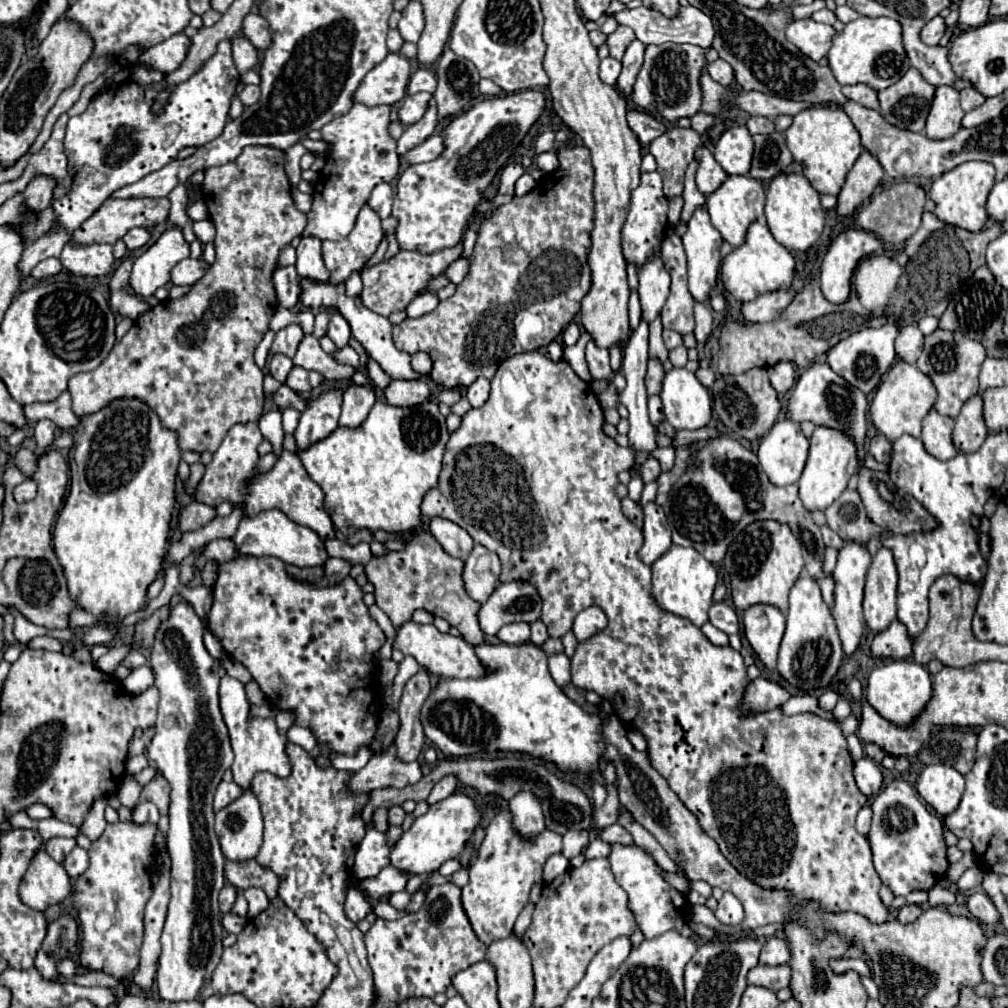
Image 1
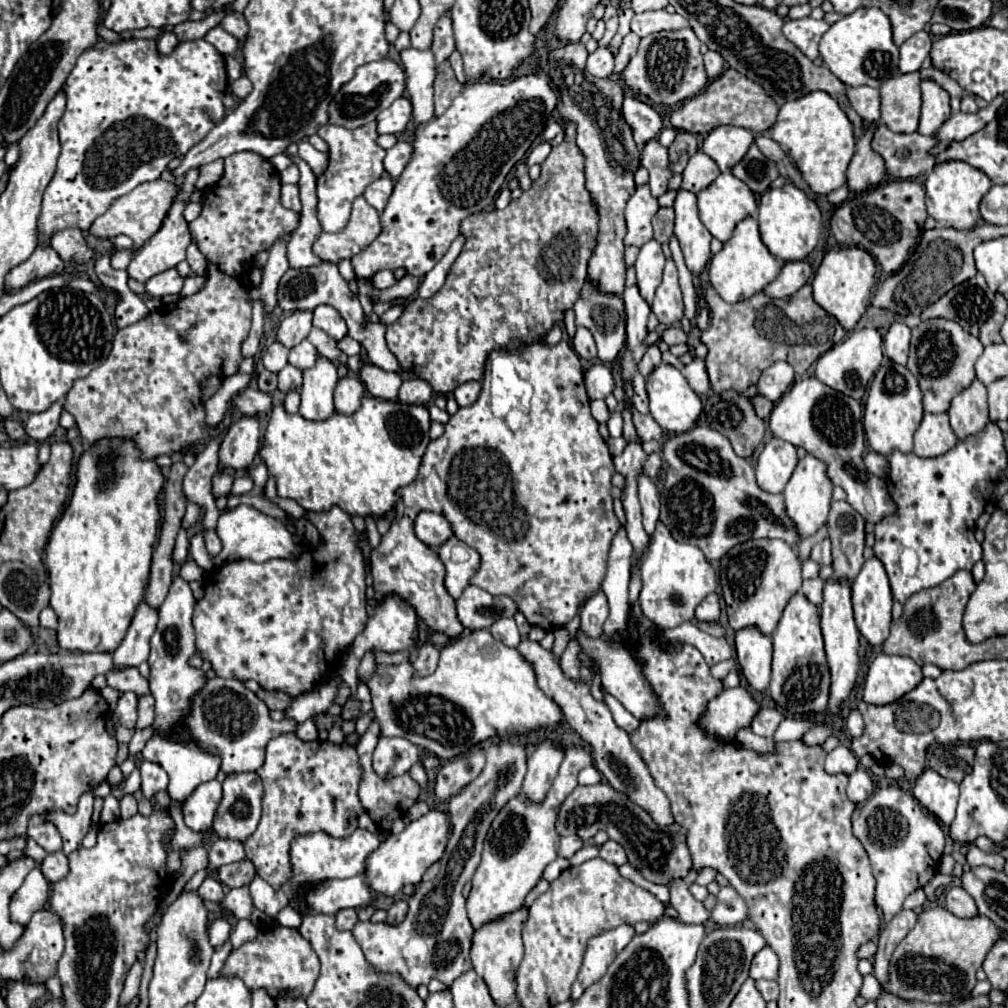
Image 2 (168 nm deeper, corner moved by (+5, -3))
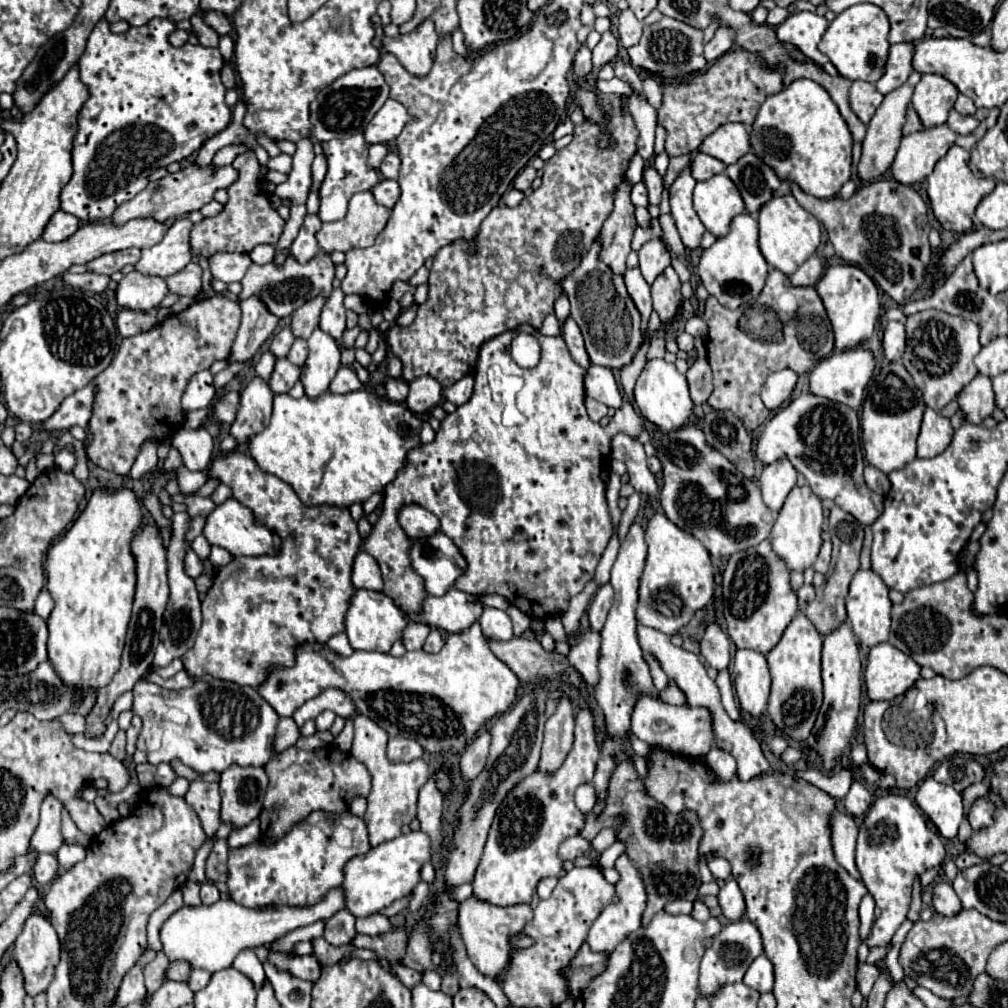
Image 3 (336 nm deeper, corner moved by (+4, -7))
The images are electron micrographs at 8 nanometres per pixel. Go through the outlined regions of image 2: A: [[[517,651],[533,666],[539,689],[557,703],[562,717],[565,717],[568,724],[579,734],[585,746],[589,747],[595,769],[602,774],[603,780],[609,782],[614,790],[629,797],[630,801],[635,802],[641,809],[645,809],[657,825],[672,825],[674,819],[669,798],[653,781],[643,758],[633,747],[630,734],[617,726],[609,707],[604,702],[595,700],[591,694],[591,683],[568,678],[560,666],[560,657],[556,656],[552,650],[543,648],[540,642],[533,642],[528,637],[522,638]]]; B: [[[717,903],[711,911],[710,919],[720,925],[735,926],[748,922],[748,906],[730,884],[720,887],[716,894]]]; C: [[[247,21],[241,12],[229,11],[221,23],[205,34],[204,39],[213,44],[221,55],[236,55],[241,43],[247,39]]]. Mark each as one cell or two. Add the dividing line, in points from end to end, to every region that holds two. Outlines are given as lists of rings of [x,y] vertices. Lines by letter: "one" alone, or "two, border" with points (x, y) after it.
A: one
B: one
C: two, border (217, 25), (220, 25), (230, 33), (240, 44)

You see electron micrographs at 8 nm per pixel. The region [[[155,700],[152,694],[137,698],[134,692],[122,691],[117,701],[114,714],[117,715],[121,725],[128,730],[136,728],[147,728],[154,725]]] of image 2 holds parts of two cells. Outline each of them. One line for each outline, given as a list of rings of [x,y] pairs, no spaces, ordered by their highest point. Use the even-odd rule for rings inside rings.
[[[122,691],[117,701],[114,714],[117,715],[121,725],[128,730],[135,729],[138,719],[138,698],[134,692]]]
[[[148,693],[146,696],[138,698],[138,719],[136,728],[147,728],[147,726],[154,725],[154,707],[155,700],[152,694]]]

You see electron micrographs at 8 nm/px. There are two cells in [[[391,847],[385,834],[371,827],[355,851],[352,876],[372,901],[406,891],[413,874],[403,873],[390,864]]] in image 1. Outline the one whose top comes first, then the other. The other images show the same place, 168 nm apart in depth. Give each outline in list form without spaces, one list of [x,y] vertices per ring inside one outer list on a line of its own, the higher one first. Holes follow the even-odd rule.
[[[371,827],[355,851],[352,876],[357,880],[374,878],[383,867],[390,864],[391,847],[385,834]]]
[[[387,865],[374,878],[357,880],[356,882],[357,887],[360,887],[366,893],[367,898],[377,901],[396,892],[406,891],[406,886],[412,876],[413,874],[403,873],[402,870]]]

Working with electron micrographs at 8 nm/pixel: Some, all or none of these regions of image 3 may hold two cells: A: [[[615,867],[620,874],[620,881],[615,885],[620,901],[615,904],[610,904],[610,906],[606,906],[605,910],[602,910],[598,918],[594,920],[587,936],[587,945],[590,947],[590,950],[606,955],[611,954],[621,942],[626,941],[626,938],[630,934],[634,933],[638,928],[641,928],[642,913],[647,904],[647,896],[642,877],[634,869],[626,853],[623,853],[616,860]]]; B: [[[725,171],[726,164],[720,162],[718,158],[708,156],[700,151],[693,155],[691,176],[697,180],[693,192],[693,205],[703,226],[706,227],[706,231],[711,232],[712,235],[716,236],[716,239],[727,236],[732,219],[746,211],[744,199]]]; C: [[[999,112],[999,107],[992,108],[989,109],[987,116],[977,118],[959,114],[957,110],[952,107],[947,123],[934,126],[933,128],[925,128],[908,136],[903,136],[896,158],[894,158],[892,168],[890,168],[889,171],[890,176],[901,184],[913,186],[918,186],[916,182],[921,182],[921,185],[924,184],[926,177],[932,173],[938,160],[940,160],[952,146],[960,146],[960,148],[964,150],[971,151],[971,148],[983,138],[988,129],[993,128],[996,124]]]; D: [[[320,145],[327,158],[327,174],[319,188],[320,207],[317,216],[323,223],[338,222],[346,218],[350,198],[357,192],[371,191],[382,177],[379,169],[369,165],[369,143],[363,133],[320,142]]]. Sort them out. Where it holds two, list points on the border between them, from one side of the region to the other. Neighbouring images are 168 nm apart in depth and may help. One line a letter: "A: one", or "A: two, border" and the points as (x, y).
A: one
B: two, border (724, 173), (716, 173), (708, 179), (697, 182)
C: two, border (980, 118), (978, 125), (964, 134), (957, 133), (946, 123)
D: one

